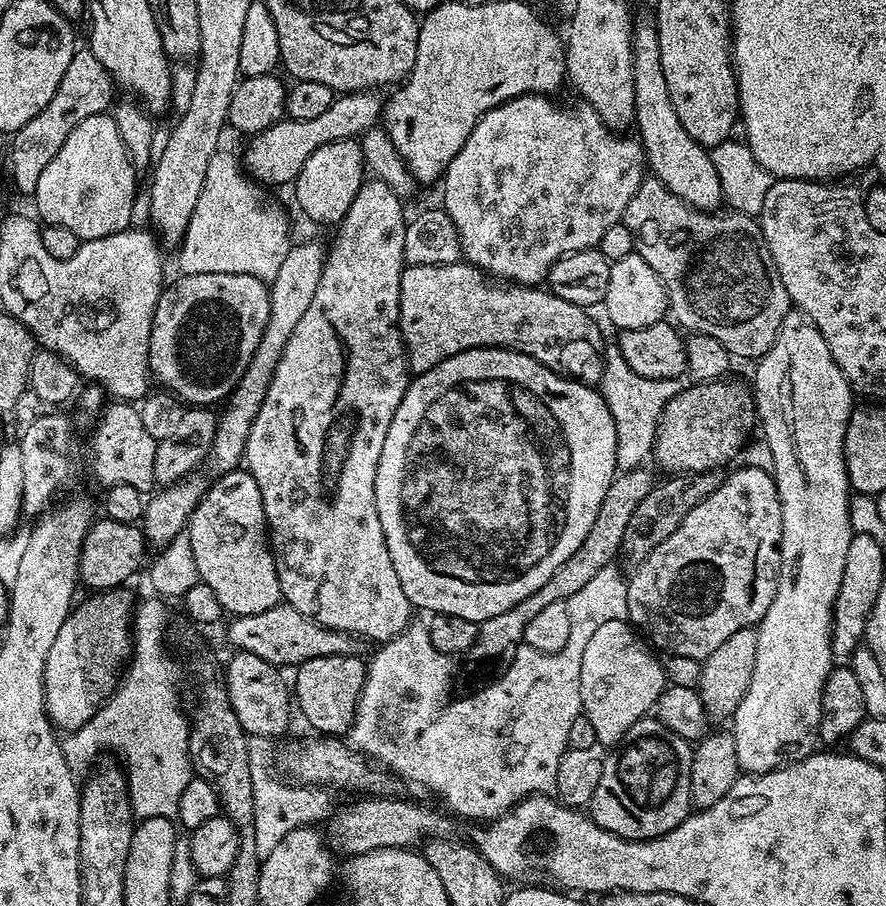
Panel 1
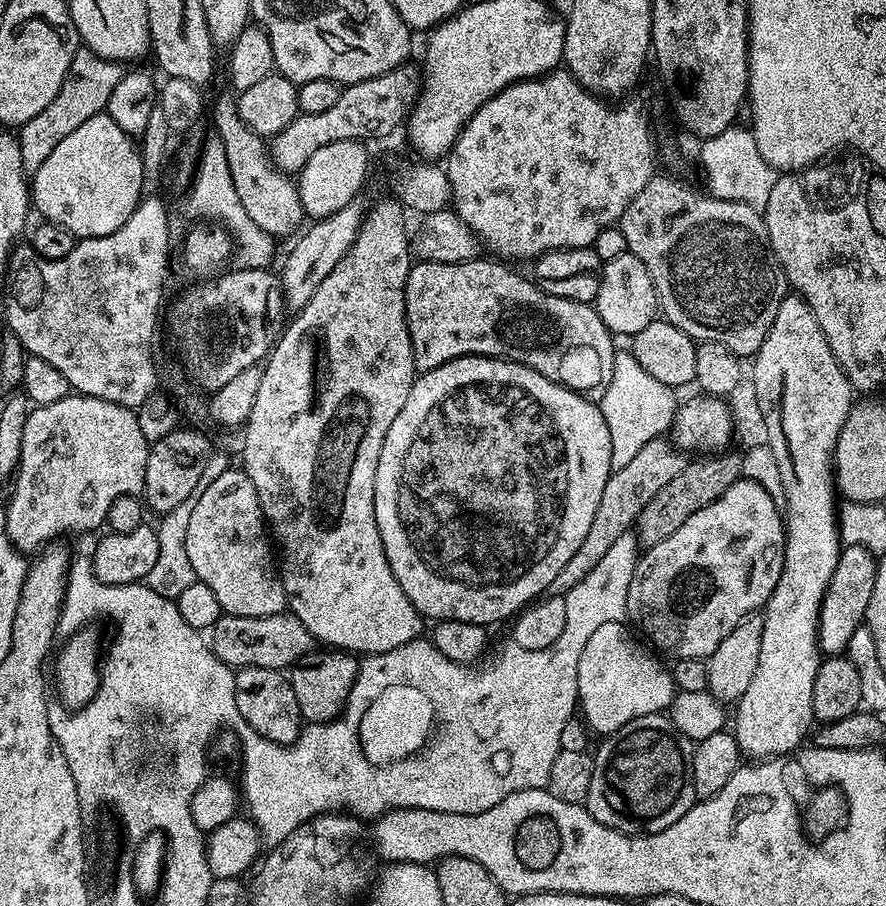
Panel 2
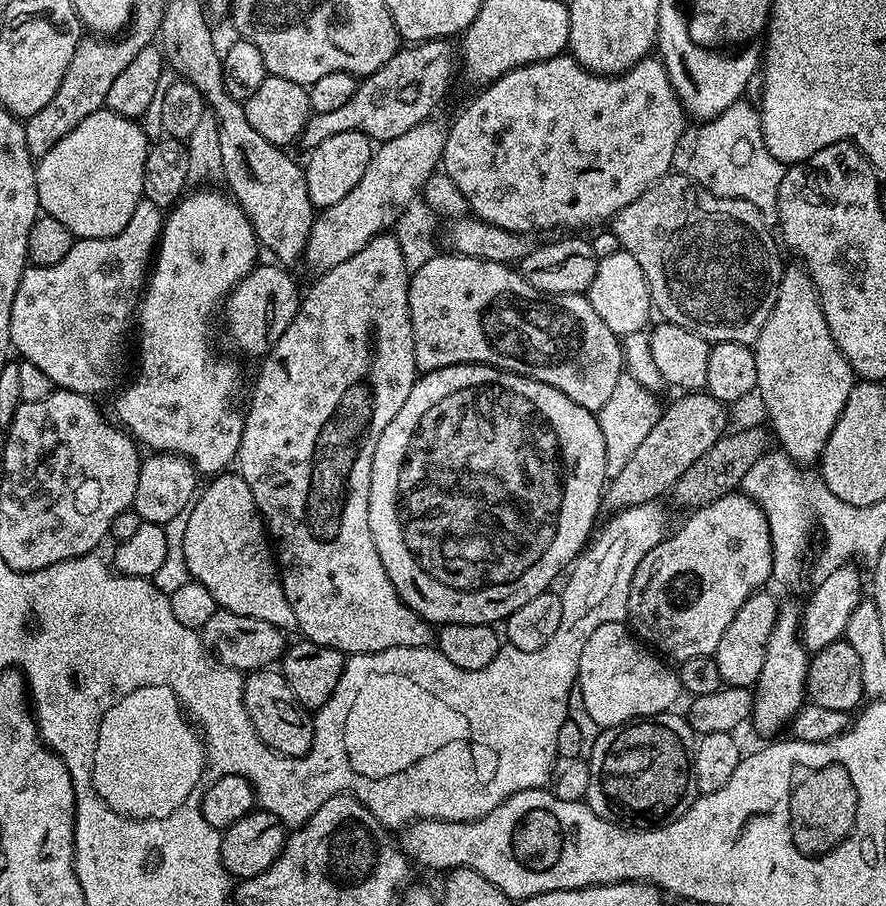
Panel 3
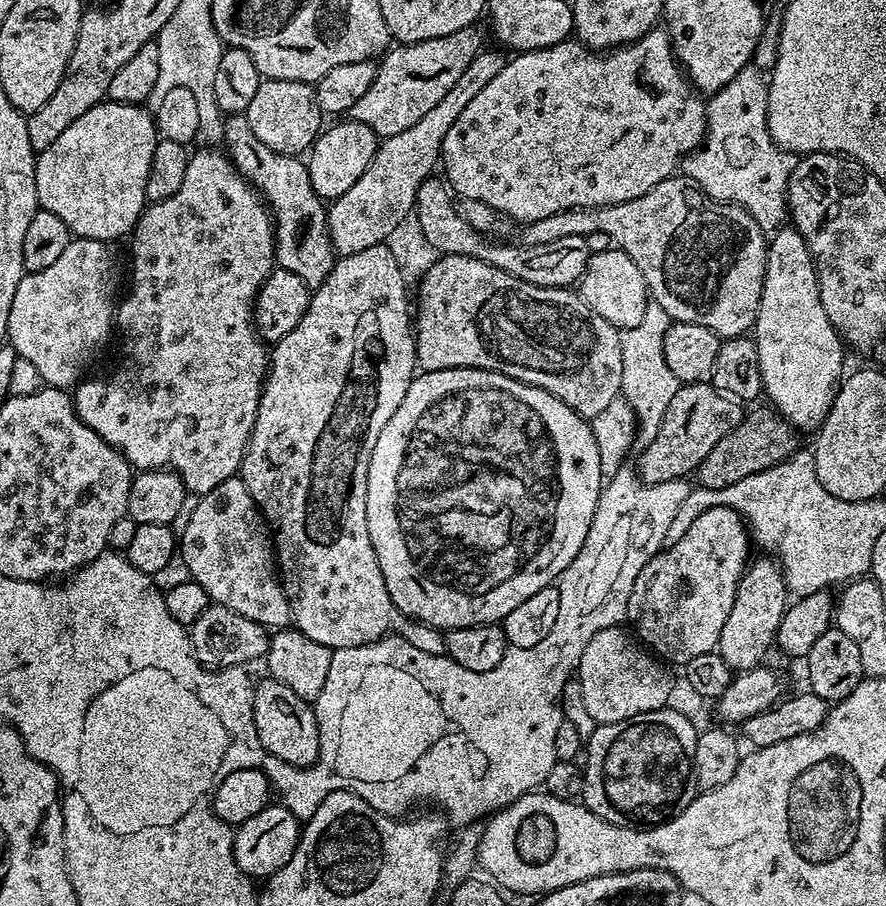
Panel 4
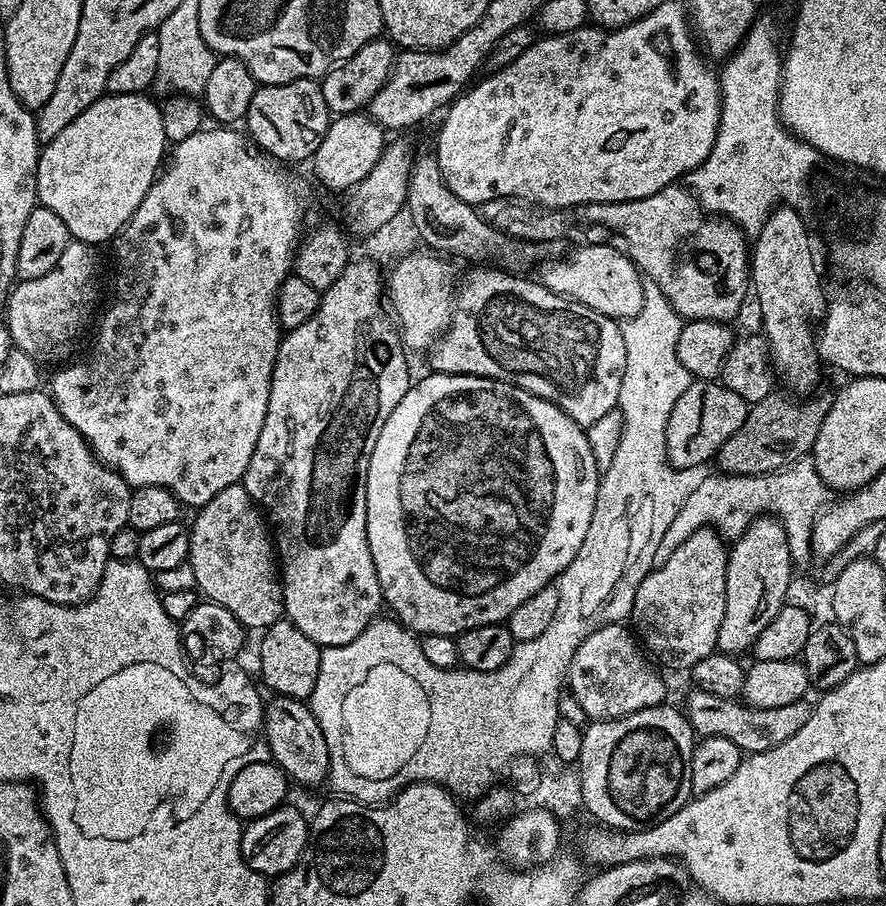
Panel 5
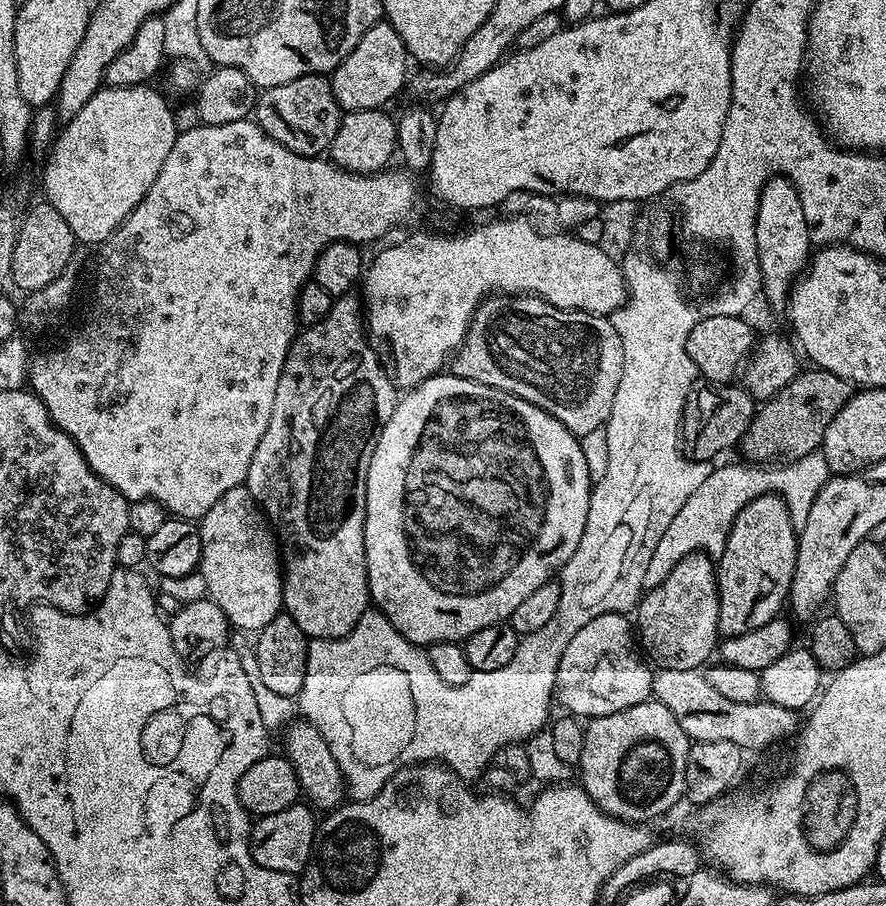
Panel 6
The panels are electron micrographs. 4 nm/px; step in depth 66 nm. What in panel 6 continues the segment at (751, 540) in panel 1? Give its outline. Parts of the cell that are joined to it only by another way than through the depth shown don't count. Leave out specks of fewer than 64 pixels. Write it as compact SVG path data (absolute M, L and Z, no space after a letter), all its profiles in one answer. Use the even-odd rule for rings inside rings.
M691 552L674 566L674 570L670 570L670 574L666 574L662 583L647 589L634 609L634 628L638 633L639 647L657 669L703 669L713 659L711 656L717 651L720 636L713 557Z

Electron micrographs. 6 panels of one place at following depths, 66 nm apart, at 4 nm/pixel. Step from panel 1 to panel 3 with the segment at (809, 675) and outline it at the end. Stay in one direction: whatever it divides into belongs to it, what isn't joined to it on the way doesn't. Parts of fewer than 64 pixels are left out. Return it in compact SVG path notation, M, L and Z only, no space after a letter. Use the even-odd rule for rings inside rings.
M785 267L784 273L780 275L780 289L774 310L770 310L770 318L766 318L766 326L762 326L762 334L754 345L758 366L756 390L765 402L767 423L772 424L771 431L774 436L776 431L776 436L780 439L779 447L797 464L808 466L812 463L815 465L821 459L827 439L830 438L854 385L854 373L842 350L838 350L830 334L830 326L826 326L826 318L822 314L814 282L808 277L808 269L796 267ZM792 604L779 609L776 613L774 630L766 646L766 662L762 662L762 674L754 685L754 699L750 724L760 732L776 732L785 727L792 716L806 700L808 687L808 662L810 653L800 641L801 613Z

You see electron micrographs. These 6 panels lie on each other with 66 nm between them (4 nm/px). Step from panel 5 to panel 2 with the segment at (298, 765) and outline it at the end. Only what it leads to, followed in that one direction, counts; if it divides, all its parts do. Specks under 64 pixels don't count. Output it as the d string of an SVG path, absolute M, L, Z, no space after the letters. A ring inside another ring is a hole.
M250 666L236 672L236 708L243 723L260 736L285 746L294 744L302 731L302 717L298 710L298 698L294 698L292 681L283 671L262 666Z

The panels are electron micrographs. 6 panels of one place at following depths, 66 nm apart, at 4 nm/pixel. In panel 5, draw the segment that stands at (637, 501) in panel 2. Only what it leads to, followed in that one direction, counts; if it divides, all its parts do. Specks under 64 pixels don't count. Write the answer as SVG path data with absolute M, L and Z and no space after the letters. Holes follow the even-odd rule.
M693 379L688 389L682 394L682 398L674 402L674 410L666 426L668 461L675 468L707 465L715 457L722 442L726 442L730 434L734 434L734 431L744 425L749 407L744 399L724 383L716 380Z

